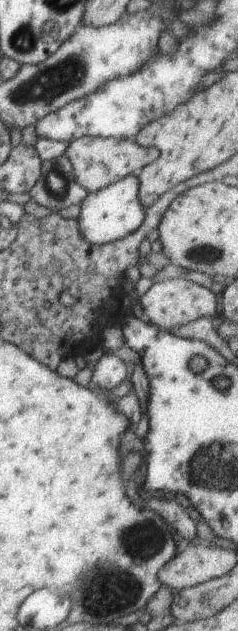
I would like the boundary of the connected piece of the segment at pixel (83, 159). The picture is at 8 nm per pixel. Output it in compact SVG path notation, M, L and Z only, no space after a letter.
M80 137L69 144L66 155L72 161L77 181L88 192L104 189L128 175L139 171L152 163L157 157L156 147L145 147L132 139L108 139L108 137Z

